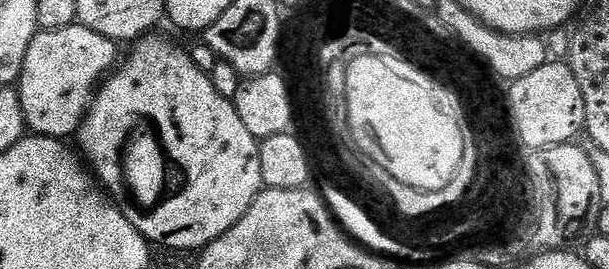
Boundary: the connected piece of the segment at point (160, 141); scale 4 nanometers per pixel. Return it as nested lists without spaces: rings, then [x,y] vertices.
[[[146,35],[140,38],[130,48],[134,49],[130,51],[129,58],[126,61],[124,58],[102,80],[97,92],[93,94],[89,111],[81,123],[79,138],[81,137],[82,150],[80,149],[80,152],[84,154],[87,161],[87,156],[89,156],[88,164],[95,174],[96,180],[120,202],[121,214],[131,223],[131,227],[135,227],[135,231],[139,231],[145,236],[146,241],[154,246],[162,245],[165,249],[200,251],[206,249],[215,239],[227,235],[227,231],[231,231],[231,227],[235,227],[235,223],[239,223],[239,219],[243,219],[243,215],[247,215],[251,203],[255,203],[255,199],[261,194],[263,186],[261,184],[261,168],[259,167],[259,141],[258,138],[251,135],[251,131],[247,131],[247,127],[243,127],[243,119],[239,119],[232,100],[219,95],[219,91],[215,91],[215,83],[209,75],[199,71],[199,67],[195,67],[188,48],[180,49],[175,42],[157,36]]]

